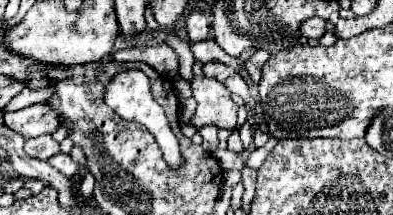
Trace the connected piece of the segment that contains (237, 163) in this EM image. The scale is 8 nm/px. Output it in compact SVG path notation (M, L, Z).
M215 150L213 156L222 170L242 170L245 164L239 153L226 150Z

